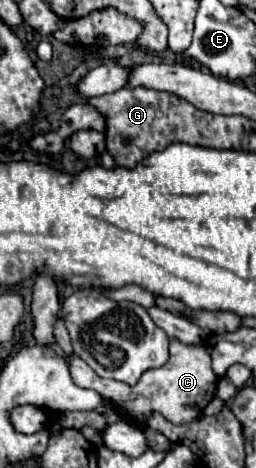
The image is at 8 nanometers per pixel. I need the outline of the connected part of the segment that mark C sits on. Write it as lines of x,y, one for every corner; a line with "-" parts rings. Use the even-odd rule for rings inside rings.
171,339
169,361
159,369
145,371
135,385
127,385
127,383
121,383
121,381
115,381
115,379
99,377
77,355
73,355
69,359
69,369
71,369
71,379
79,387
93,389
107,401
111,401
111,395
115,395
115,405
123,413
125,421
129,421
131,425
139,427
145,433
147,447
153,449
153,451
167,451
171,447
171,441
165,435
161,435
159,431
147,427
151,413
159,413
175,425
189,423
193,419
197,419
203,413
203,409
209,405
209,401
215,397
215,389
217,389
217,381
219,381
219,377
211,369
211,357
205,351
205,347
201,347
201,345
199,347
187,347
187,345
179,343
177,339

